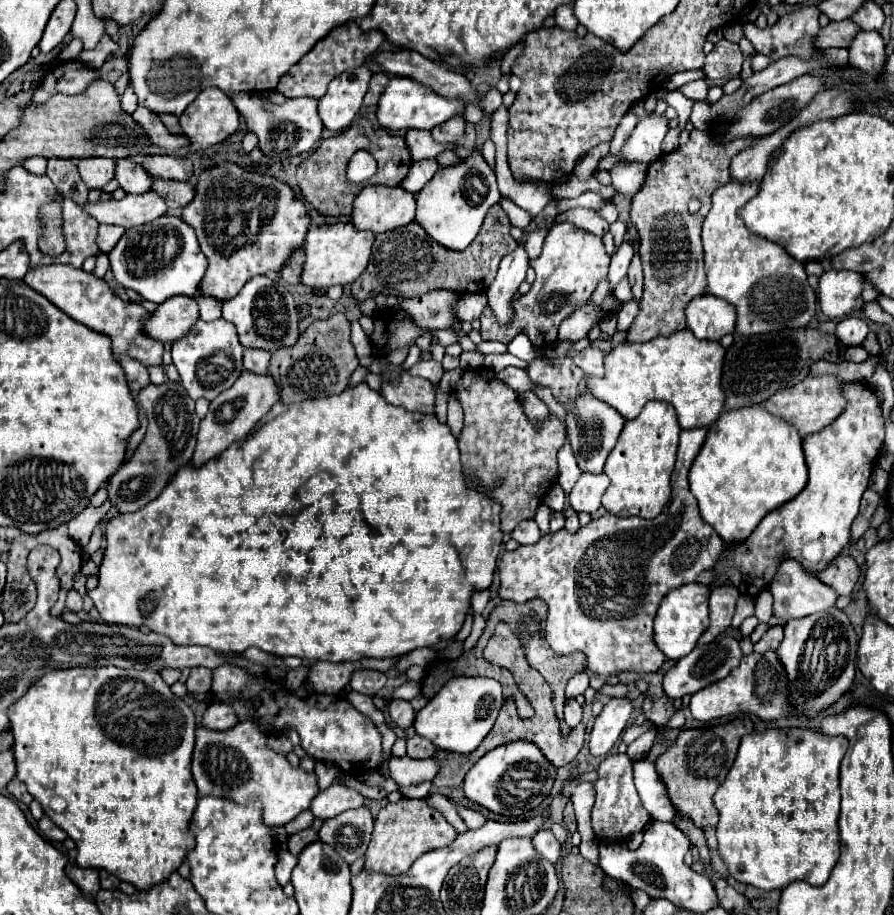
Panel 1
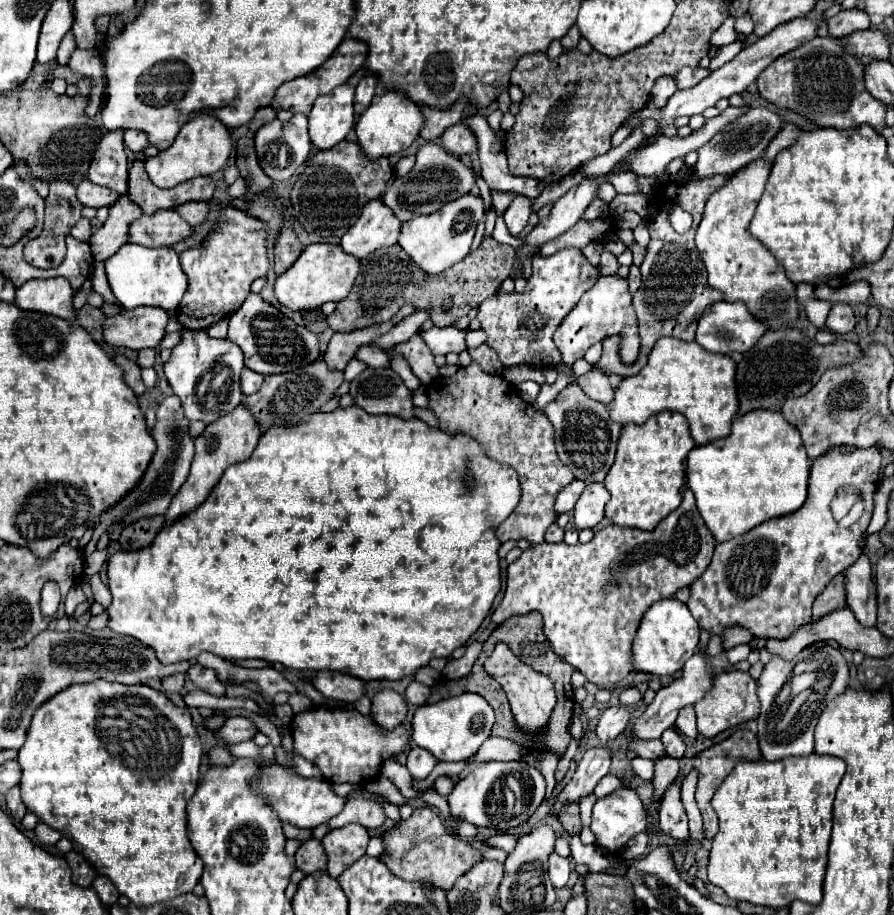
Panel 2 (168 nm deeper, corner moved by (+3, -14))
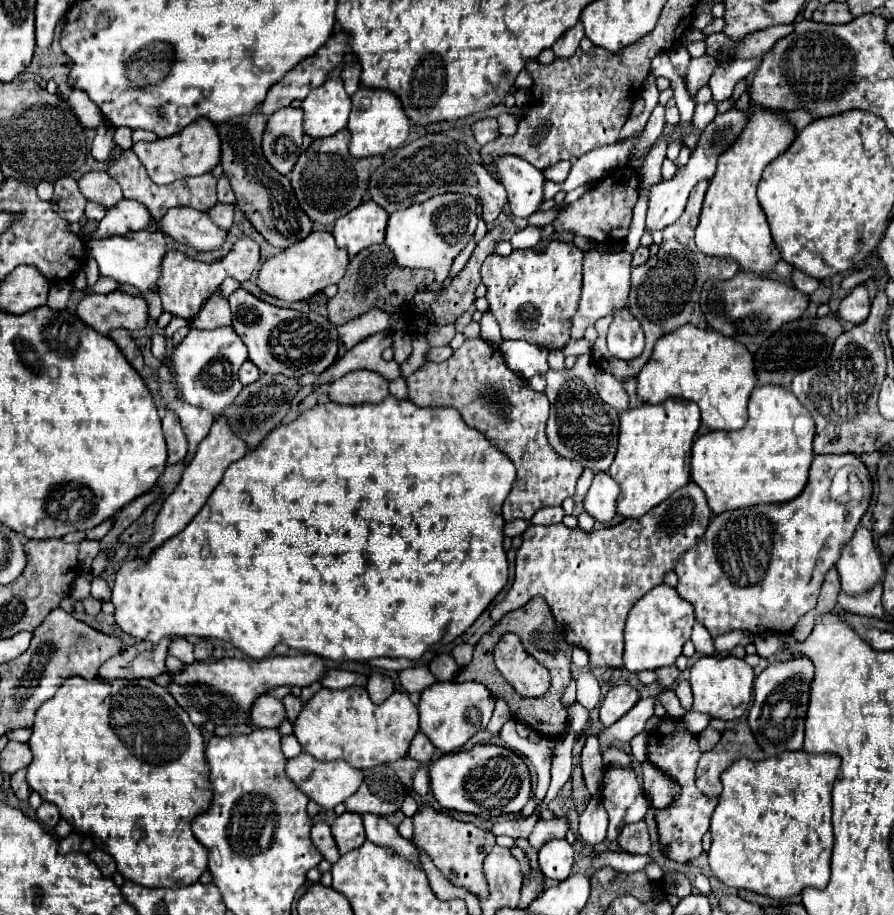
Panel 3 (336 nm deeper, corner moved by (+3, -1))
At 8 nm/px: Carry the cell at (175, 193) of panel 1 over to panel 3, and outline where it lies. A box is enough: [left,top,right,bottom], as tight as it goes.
[208,203,234,229]

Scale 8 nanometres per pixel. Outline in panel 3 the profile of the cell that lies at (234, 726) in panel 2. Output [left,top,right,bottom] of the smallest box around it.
[252,695,286,727]

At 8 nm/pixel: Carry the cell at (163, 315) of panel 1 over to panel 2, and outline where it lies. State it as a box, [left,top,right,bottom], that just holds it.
[104,306,168,350]

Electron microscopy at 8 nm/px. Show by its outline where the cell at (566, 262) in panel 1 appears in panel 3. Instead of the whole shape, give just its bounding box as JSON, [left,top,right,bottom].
[482,241,582,349]

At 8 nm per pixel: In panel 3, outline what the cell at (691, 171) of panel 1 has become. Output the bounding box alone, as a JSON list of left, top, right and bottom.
[592,181,738,381]

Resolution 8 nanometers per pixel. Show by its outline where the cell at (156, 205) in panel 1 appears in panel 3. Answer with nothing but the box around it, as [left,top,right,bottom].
[158,207,226,253]

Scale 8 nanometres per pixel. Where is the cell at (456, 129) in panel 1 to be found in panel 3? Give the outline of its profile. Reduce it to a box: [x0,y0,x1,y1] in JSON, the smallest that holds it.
[472,119,500,145]

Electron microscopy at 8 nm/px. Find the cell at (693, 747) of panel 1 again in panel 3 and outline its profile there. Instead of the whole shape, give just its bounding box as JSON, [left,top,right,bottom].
[696,727,764,797]

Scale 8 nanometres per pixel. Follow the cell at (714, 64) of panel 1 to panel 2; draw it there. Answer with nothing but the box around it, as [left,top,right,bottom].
[676,68,712,88]

